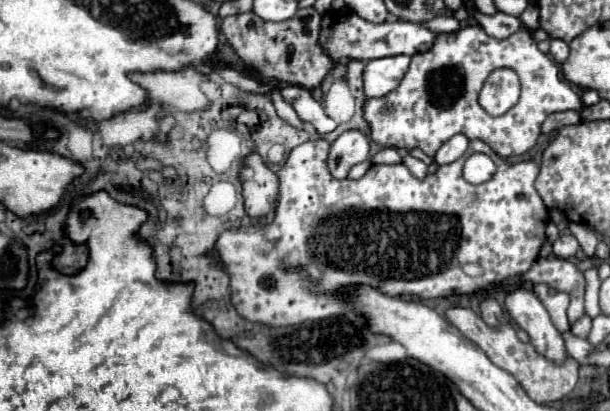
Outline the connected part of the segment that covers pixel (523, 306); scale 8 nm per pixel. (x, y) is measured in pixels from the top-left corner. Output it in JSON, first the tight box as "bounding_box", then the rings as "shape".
{"bounding_box":[505,289,567,365],"shape":[[[515,289],[507,293],[505,305],[509,315],[515,319],[515,323],[523,331],[527,331],[531,345],[539,355],[543,355],[545,359],[557,365],[567,361],[567,349],[561,331],[557,331],[547,309],[543,307],[543,303],[537,299],[533,291]]]}

